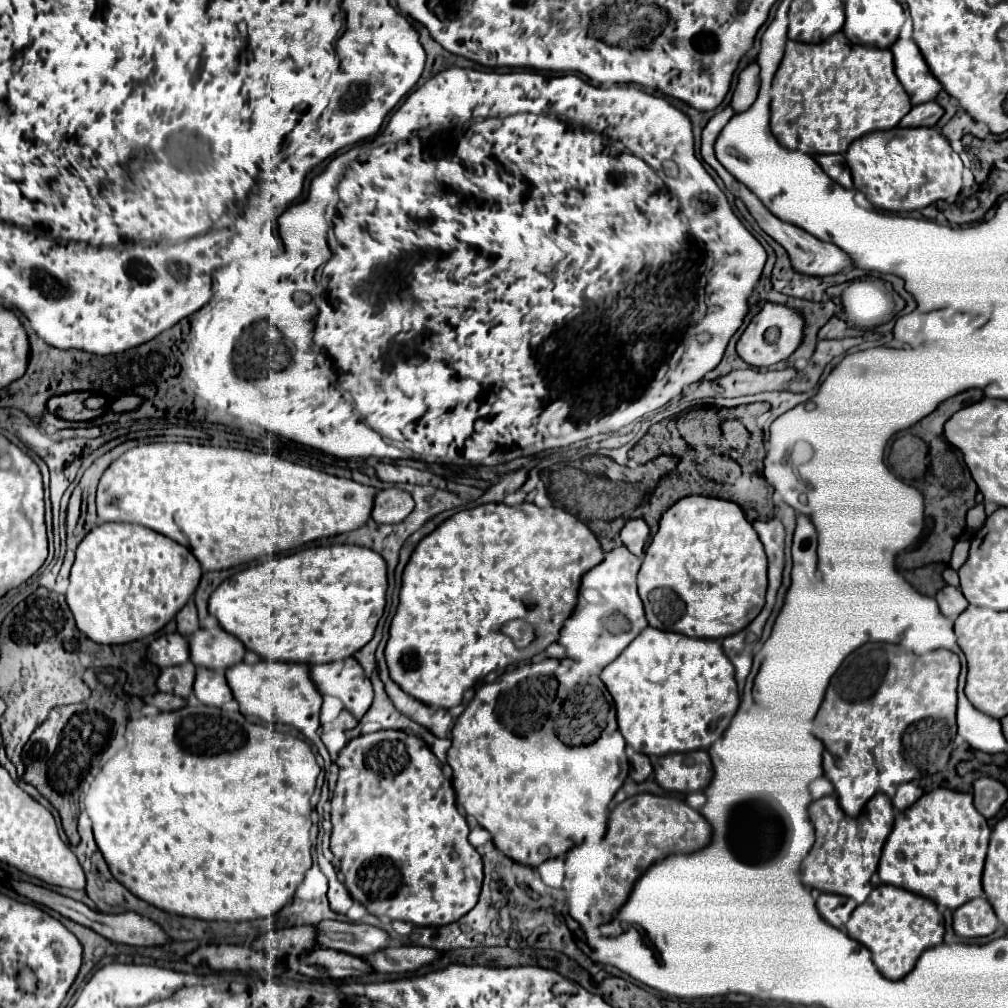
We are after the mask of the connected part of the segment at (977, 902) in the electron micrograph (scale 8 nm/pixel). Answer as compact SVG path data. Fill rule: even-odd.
M974 899L954 911L954 931L960 937L986 937L998 927L994 909L986 899Z

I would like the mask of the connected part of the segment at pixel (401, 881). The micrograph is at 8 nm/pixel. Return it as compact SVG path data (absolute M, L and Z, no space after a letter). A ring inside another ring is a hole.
M376 731L370 735L360 735L356 739L352 739L338 755L336 765L340 767L338 773L338 783L334 789L334 797L332 797L332 843L330 843L330 851L334 853L336 859L340 859L340 871L344 873L346 881L346 889L350 891L352 899L362 903L368 913L376 915L376 917L390 917L390 919L400 919L400 921L410 921L414 925L424 925L424 927L438 927L438 925L448 925L458 921L462 915L466 915L478 901L480 895L480 887L482 887L482 859L478 855L478 851L468 843L468 823L466 819L458 813L456 809L456 795L454 795L454 787L452 783L444 777L442 771L442 763L436 759L436 755L430 751L430 747L426 745L424 739L412 735L412 733L404 733L404 731Z

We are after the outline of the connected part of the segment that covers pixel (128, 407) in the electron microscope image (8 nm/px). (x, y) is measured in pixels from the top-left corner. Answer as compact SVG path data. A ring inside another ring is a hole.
M126 395L126 397L118 397L118 399L110 401L108 409L122 413L122 411L132 411L132 409L136 409L140 403L142 403L140 397L136 397L136 395Z

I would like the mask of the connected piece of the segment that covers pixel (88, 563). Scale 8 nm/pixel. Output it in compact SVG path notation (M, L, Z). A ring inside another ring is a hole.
M102 523L76 549L66 601L78 629L96 643L118 645L160 631L194 595L202 577L188 547L130 523Z

